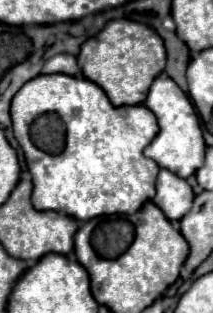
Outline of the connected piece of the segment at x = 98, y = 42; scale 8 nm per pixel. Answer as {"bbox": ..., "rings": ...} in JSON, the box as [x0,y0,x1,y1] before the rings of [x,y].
{"bbox":[77,20,165,106],"rings":[[[111,20],[97,36],[81,46],[77,60],[83,76],[101,86],[113,106],[133,106],[145,102],[151,82],[163,72],[165,46],[161,36],[141,22]]]}

